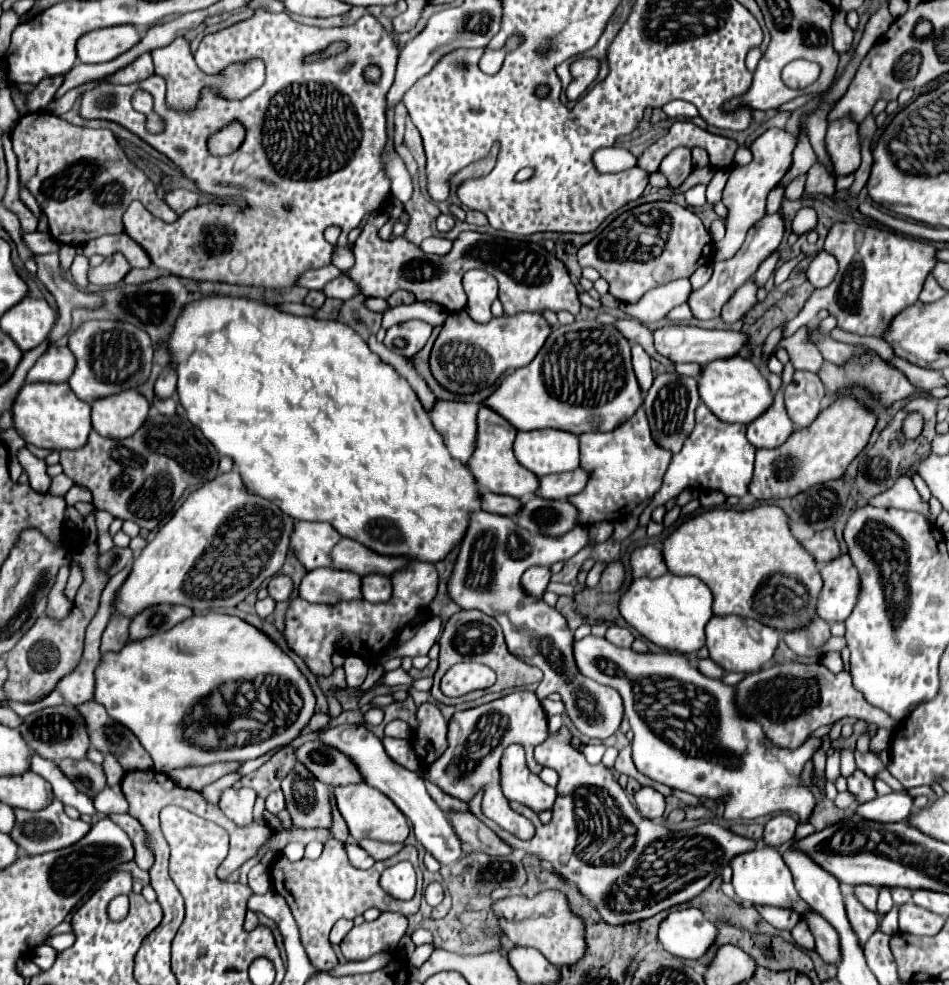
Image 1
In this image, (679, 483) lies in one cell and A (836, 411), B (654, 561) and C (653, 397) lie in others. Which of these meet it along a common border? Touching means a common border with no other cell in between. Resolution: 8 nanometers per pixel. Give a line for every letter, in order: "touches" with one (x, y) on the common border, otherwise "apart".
A: touches (752, 470)
B: apart
C: touches (691, 430)

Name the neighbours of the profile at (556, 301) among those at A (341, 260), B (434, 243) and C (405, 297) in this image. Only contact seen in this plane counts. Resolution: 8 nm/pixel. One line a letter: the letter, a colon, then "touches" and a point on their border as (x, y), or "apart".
A: touches (354, 258)
B: touches (435, 253)
C: touches (403, 290)

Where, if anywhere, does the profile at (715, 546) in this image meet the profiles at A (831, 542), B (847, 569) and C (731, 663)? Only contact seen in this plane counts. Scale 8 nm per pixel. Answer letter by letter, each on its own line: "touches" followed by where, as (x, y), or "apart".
A: touches (809, 553)
B: touches (820, 591)
C: touches (752, 620)

